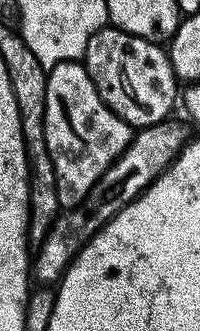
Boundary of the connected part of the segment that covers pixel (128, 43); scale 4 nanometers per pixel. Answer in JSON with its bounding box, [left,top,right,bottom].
[84,26,180,130]

